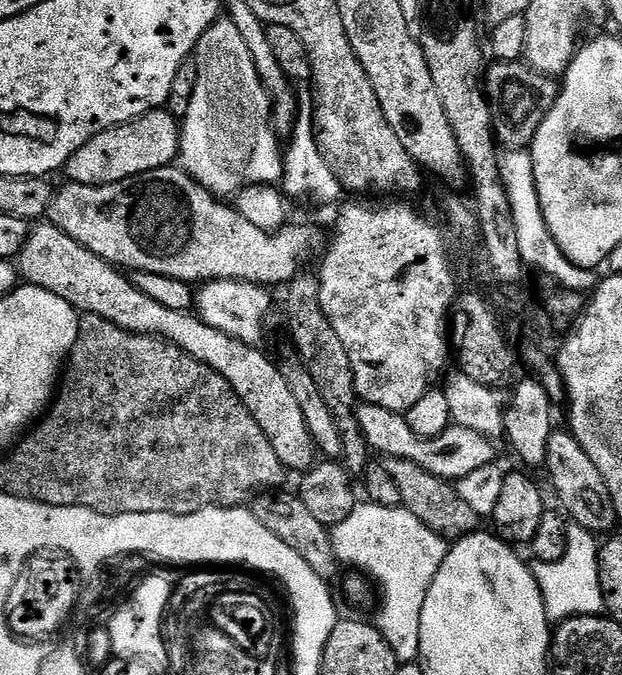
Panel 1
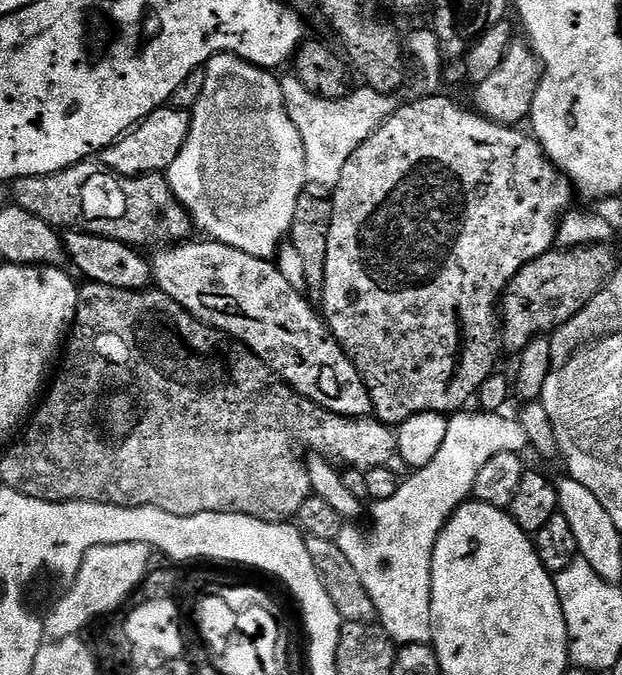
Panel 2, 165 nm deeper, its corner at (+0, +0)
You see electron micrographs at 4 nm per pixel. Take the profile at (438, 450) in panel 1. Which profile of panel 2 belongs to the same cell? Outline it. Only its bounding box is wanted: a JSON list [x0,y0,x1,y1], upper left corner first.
[150,242,374,418]

